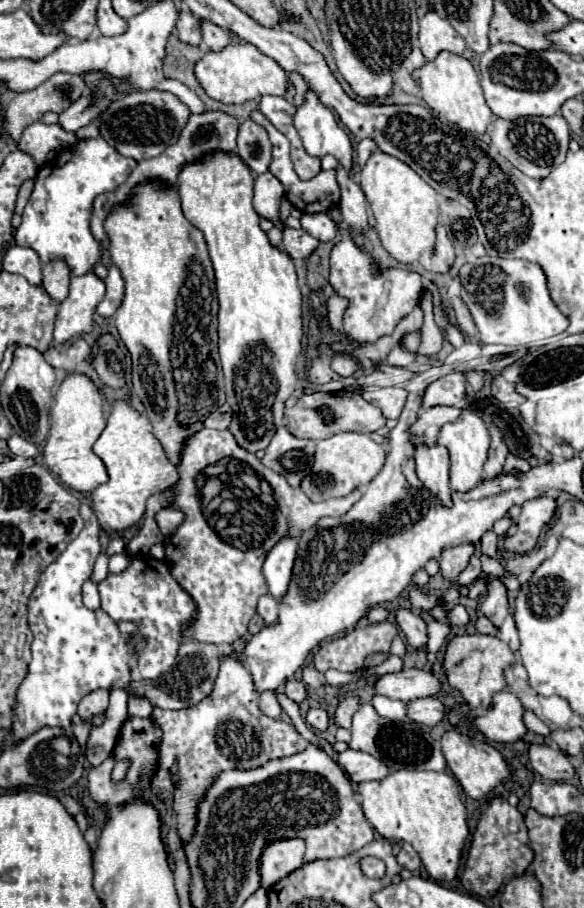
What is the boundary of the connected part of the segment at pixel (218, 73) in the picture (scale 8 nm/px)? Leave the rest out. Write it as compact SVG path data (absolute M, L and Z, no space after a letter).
M234 42L220 52L208 50L206 56L194 66L196 78L206 90L208 96L224 102L224 104L240 104L246 100L258 100L264 94L284 96L288 88L292 88L292 80L286 70L274 60L256 50L256 46L248 42Z

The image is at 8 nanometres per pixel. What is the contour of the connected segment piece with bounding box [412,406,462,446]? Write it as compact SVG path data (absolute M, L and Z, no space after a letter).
M432 406L426 408L418 414L416 424L412 426L412 434L414 434L414 444L434 444L436 442L436 434L440 432L440 428L446 422L454 422L458 420L458 416L462 414L460 408L454 406Z

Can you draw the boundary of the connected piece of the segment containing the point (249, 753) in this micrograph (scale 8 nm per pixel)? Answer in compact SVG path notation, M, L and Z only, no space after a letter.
M222 656L214 690L198 706L182 710L154 708L152 722L162 732L159 768L171 767L176 762L178 782L174 790L174 816L178 834L186 844L196 834L198 806L222 772L256 768L272 758L292 756L310 746L310 742L304 740L292 724L274 720L260 710L252 674L236 656Z

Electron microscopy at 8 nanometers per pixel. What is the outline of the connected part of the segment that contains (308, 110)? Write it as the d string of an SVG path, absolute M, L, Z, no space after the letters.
M308 90L304 104L296 110L294 126L310 156L320 158L332 154L342 166L348 170L352 168L352 146L348 134L336 124L334 114L318 100L312 90Z

